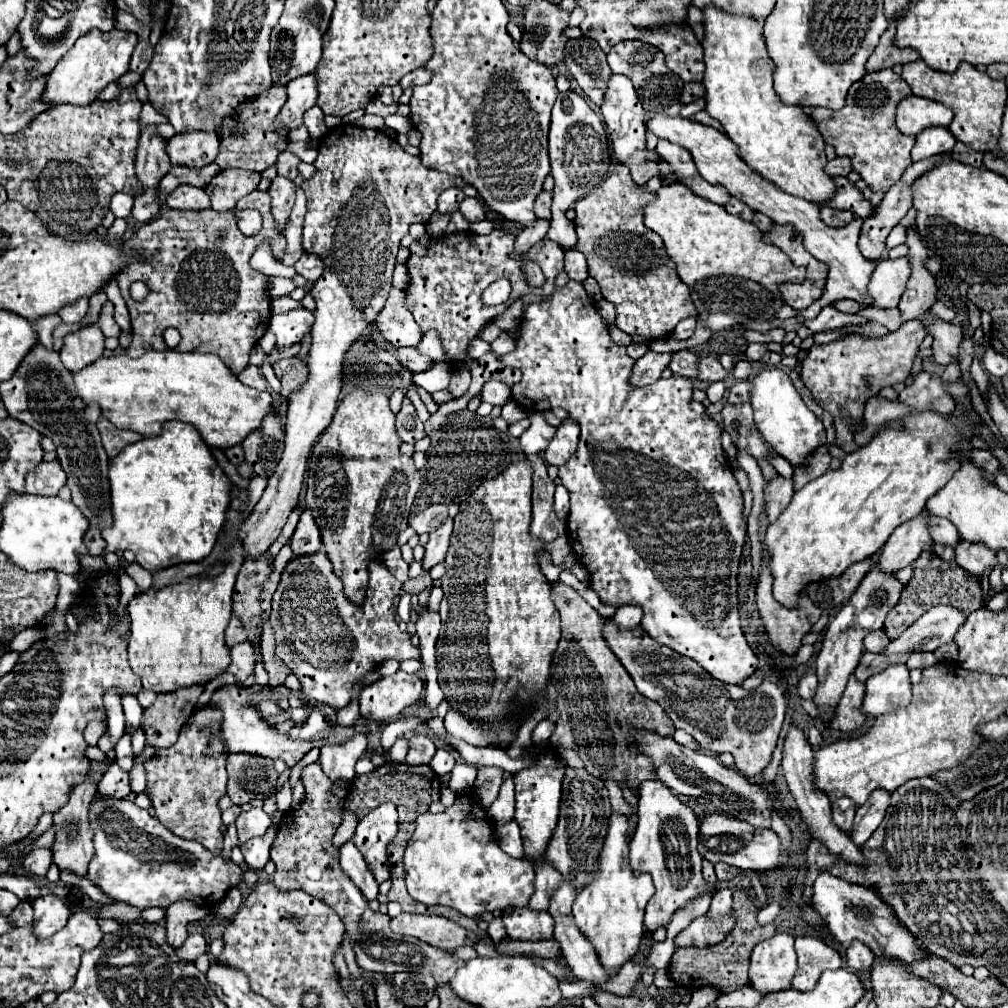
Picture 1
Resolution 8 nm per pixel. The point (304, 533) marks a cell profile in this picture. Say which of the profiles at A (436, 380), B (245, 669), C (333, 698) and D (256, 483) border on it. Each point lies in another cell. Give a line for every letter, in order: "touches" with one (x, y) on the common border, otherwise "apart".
A: apart
B: apart
C: touches (308, 555)
D: apart

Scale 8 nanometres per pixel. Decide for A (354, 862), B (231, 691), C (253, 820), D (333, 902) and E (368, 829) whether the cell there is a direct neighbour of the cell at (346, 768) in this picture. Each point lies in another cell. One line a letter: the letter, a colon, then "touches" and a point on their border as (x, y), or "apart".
A: apart
B: touches (339, 743)
C: apart
D: touches (324, 774)
E: apart

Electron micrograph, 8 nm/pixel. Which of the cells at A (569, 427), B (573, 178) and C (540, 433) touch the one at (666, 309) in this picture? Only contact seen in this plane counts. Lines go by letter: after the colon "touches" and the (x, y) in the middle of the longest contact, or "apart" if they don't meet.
A: apart
B: touches (594, 186)
C: apart

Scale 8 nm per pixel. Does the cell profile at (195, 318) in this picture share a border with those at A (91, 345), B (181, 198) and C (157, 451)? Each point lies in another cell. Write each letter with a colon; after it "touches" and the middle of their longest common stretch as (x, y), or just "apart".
A: apart
B: touches (189, 210)
C: apart

